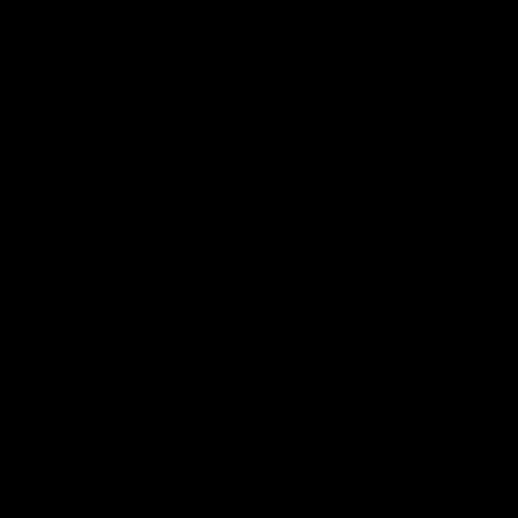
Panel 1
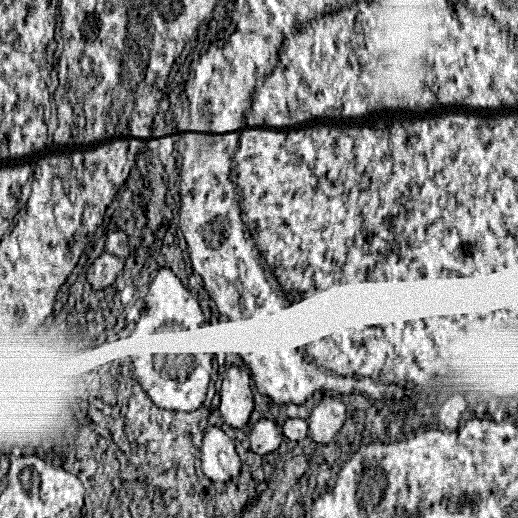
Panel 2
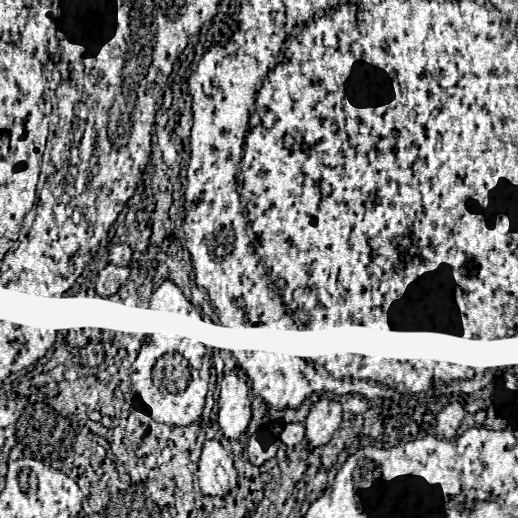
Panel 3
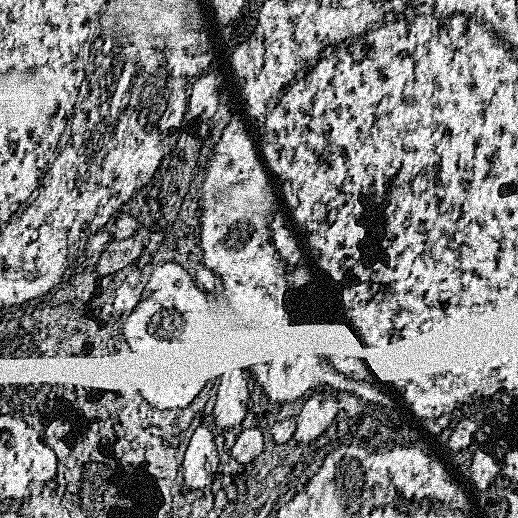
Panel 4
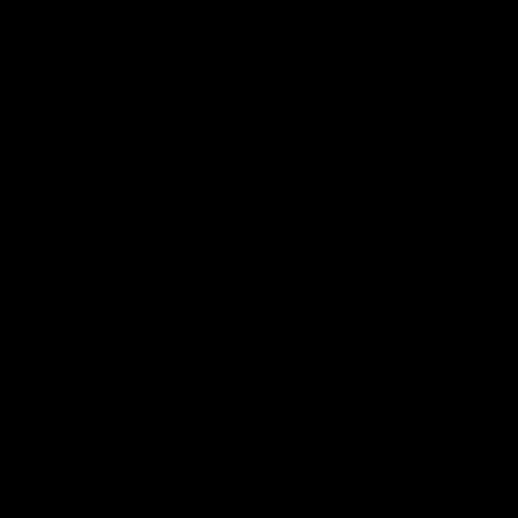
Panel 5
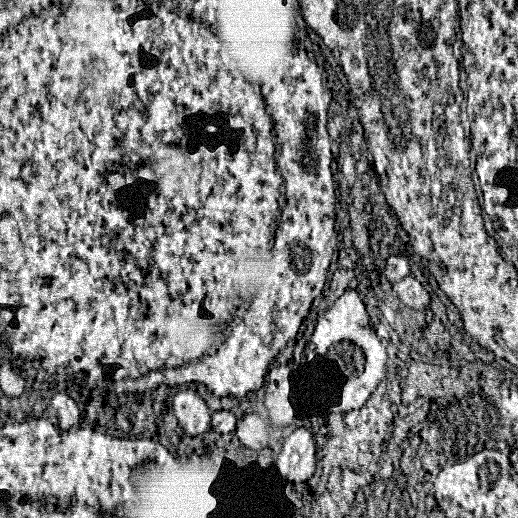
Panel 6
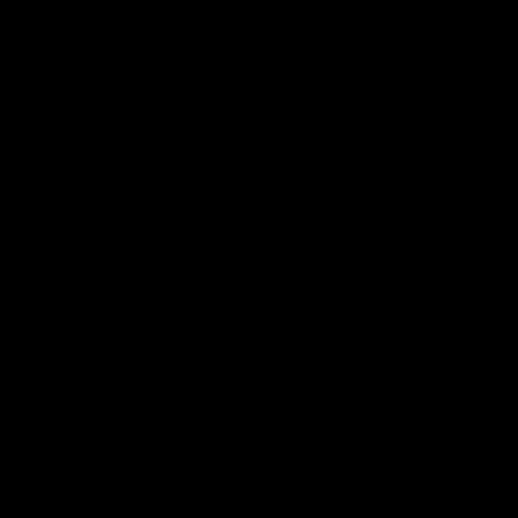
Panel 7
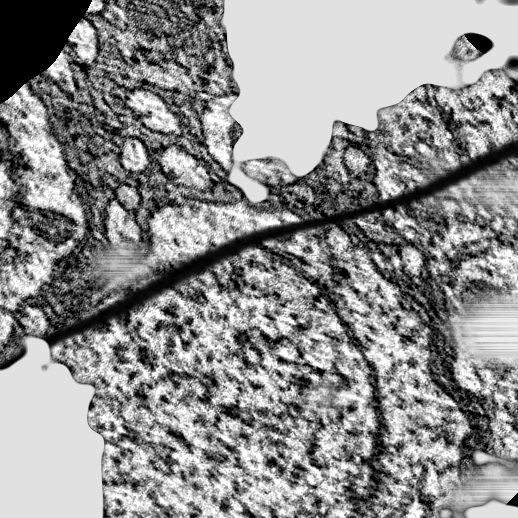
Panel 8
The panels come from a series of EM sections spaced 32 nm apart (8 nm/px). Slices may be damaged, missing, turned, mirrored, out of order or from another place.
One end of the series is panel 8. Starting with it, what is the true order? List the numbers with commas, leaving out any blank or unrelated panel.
8, 4, 3, 2, 6

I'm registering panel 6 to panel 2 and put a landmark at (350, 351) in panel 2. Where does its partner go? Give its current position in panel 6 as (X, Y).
(168, 342)

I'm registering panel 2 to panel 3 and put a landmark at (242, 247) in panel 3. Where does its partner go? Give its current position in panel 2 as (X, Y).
(238, 233)

